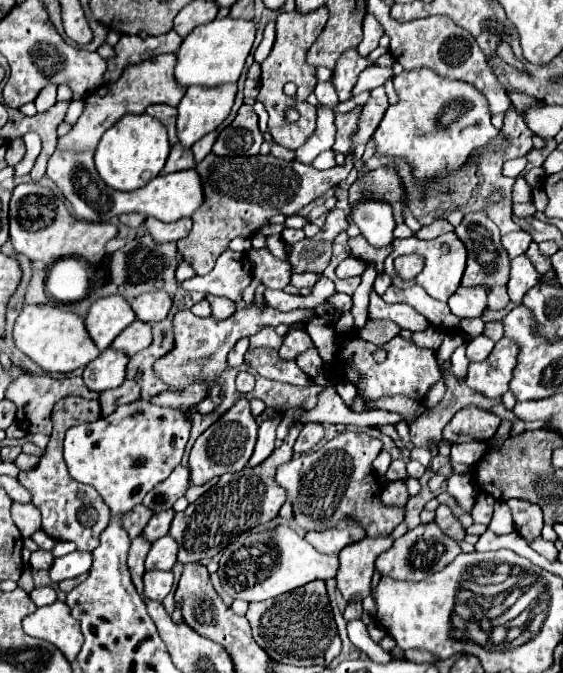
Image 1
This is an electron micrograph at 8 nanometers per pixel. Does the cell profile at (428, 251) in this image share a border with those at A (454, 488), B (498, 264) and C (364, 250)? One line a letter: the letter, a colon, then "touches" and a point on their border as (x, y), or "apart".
A: apart
B: touches (466, 256)
C: touches (385, 258)

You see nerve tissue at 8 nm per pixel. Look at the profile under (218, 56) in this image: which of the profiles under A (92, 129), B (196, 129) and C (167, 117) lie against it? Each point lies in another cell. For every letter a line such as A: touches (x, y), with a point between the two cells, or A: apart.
A: touches (173, 74)
B: touches (212, 87)
C: apart

